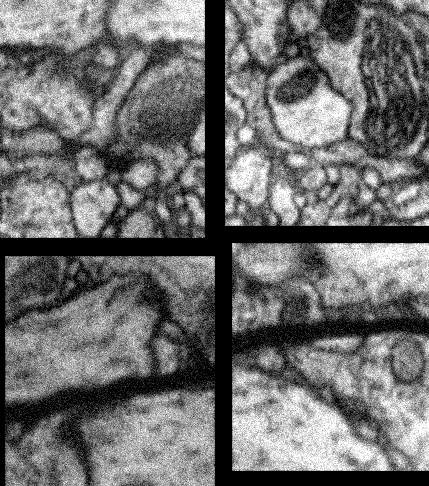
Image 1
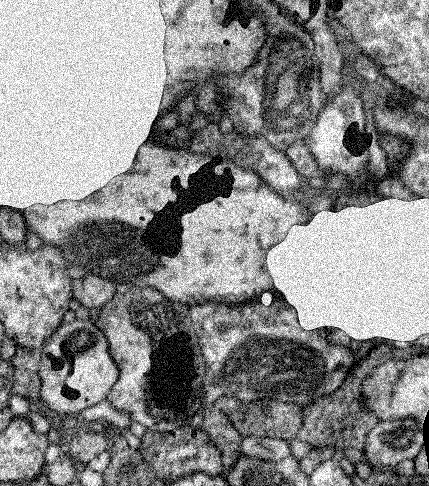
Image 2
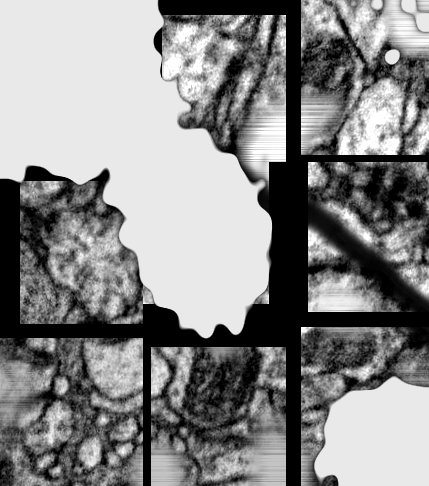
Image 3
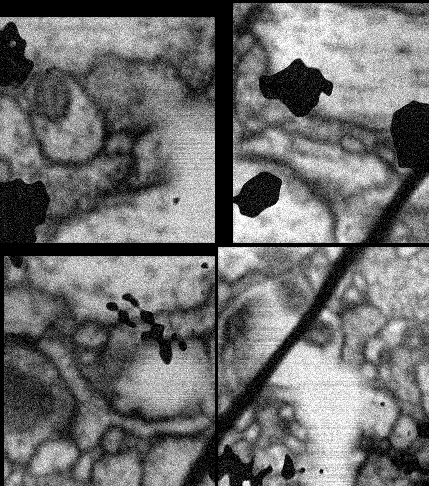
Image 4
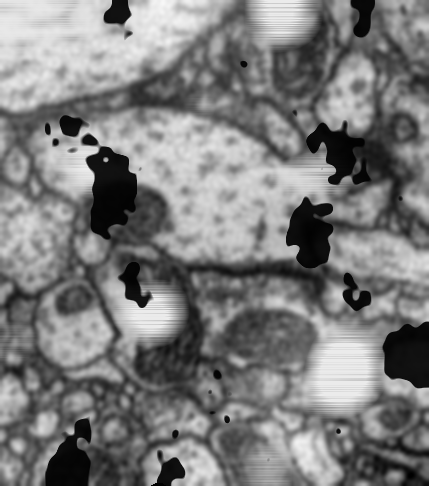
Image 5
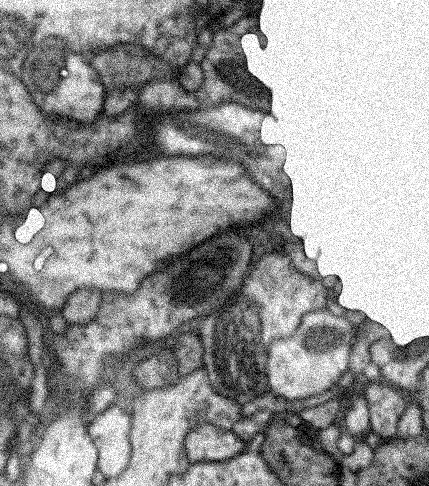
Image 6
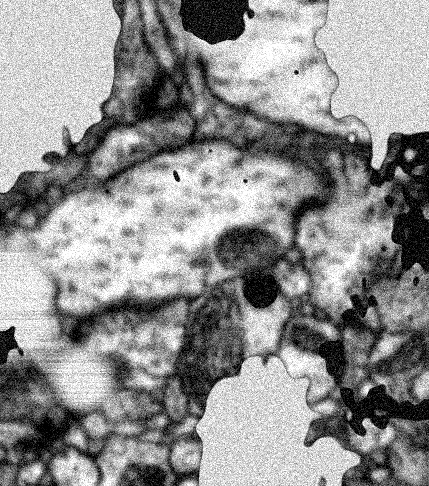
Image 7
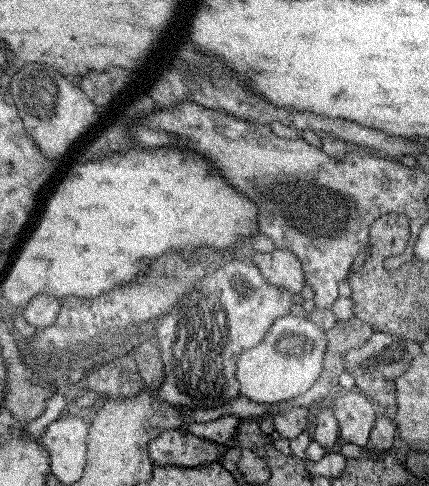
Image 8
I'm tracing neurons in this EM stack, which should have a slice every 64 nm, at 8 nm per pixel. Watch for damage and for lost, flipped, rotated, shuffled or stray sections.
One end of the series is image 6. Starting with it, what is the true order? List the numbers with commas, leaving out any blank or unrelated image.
6, 8, 4, 1, 7, 3, 5, 2

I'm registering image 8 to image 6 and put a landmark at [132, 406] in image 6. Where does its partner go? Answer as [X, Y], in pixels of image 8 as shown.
[94, 407]

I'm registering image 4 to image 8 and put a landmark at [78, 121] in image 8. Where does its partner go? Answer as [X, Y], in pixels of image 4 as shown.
[88, 119]

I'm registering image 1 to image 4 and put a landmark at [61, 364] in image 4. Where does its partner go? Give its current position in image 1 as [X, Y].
[130, 77]

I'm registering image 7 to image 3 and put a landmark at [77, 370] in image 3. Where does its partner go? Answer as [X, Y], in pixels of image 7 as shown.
[350, 378]

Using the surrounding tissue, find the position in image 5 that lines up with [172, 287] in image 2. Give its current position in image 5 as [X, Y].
[172, 250]

